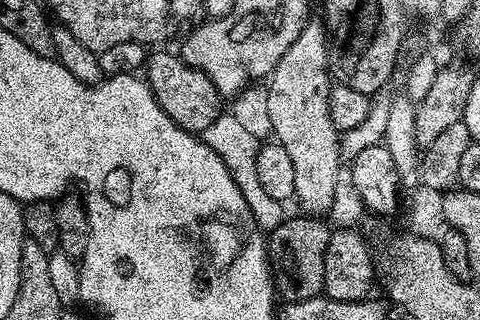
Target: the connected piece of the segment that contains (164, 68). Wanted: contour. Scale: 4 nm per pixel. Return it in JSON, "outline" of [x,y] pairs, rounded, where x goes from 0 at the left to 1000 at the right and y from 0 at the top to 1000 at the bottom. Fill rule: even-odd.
{"outline":[[[329,159],[310,175],[300,206],[300,244],[313,266],[315,291],[325,316],[375,391],[375,403],[419,416],[450,378],[454,359],[465,356],[465,300],[454,294],[450,266],[427,228],[406,209],[394,209],[377,178],[354,159]]]}

